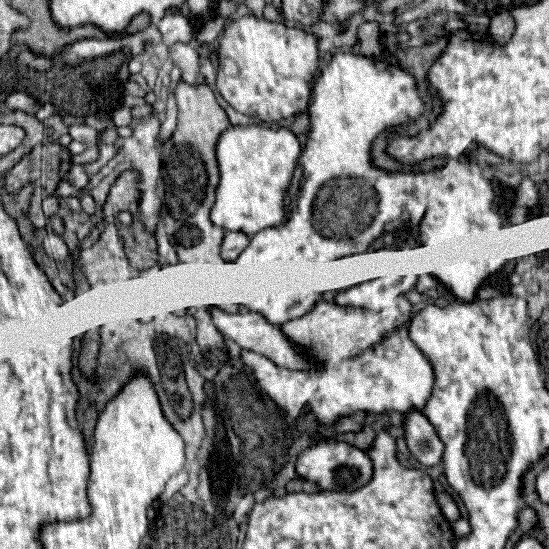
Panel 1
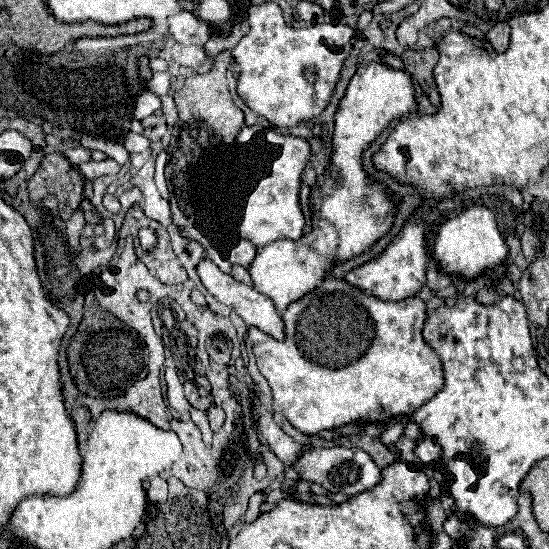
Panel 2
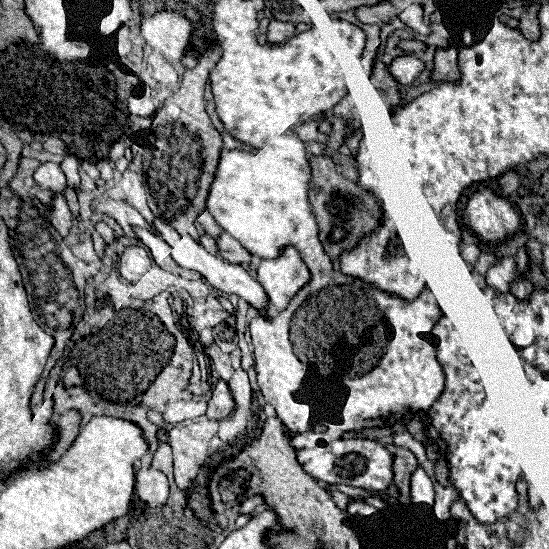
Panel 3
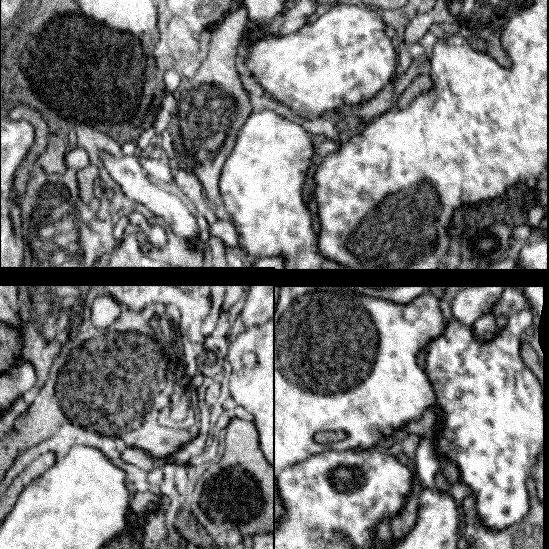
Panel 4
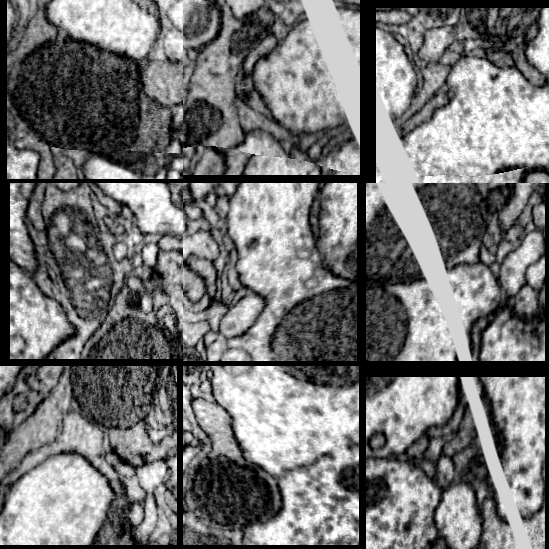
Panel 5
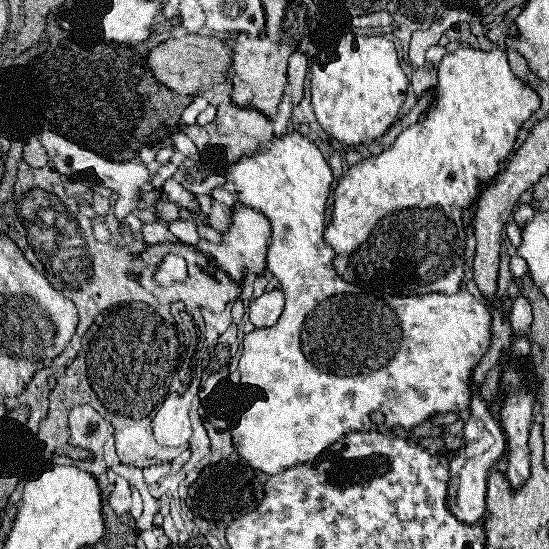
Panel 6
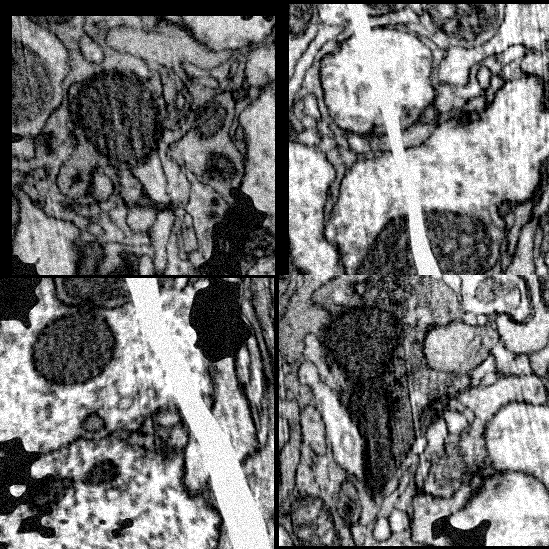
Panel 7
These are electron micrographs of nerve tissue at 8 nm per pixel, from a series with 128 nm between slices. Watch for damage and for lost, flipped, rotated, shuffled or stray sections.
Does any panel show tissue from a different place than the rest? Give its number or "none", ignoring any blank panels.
none

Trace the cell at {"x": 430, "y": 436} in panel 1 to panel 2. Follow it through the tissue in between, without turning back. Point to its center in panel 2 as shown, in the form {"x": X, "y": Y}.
{"x": 426, "y": 451}

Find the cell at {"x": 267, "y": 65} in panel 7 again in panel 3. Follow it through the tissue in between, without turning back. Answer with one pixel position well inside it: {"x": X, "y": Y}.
{"x": 282, "y": 276}

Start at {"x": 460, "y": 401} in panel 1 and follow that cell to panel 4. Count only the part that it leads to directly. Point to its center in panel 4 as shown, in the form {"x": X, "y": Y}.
{"x": 491, "y": 402}

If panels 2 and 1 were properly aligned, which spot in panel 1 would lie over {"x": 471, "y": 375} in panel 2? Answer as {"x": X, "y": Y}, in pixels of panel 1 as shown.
{"x": 476, "y": 376}

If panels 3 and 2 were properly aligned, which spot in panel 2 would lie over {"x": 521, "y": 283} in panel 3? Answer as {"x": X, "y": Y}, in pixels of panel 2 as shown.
{"x": 496, "y": 302}

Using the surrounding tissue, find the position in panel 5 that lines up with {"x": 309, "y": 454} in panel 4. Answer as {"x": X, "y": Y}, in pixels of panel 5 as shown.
{"x": 321, "y": 452}

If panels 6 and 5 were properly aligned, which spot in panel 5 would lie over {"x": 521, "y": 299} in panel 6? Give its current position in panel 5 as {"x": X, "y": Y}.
{"x": 539, "y": 273}

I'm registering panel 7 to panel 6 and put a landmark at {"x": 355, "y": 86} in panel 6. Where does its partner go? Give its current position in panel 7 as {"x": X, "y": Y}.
{"x": 358, "y": 81}

